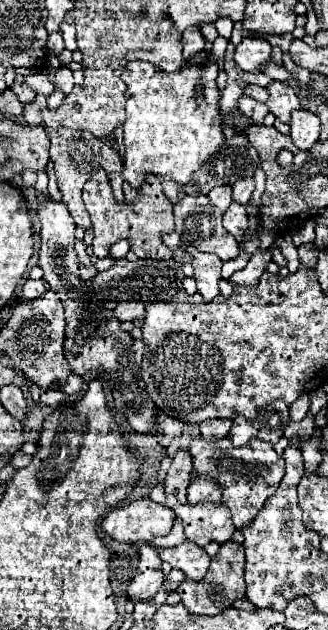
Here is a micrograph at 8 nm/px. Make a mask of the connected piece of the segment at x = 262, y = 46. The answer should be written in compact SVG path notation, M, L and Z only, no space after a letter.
M246 36L246 38L236 46L234 60L236 60L236 64L238 64L244 72L254 72L254 74L258 74L260 68L262 68L262 64L268 62L270 50L272 50L272 46L270 46L266 40Z

